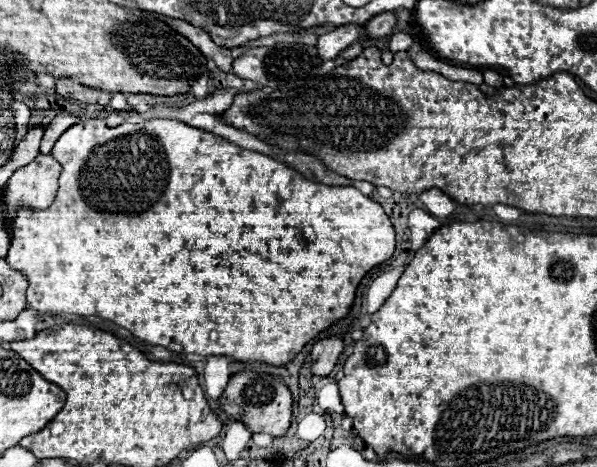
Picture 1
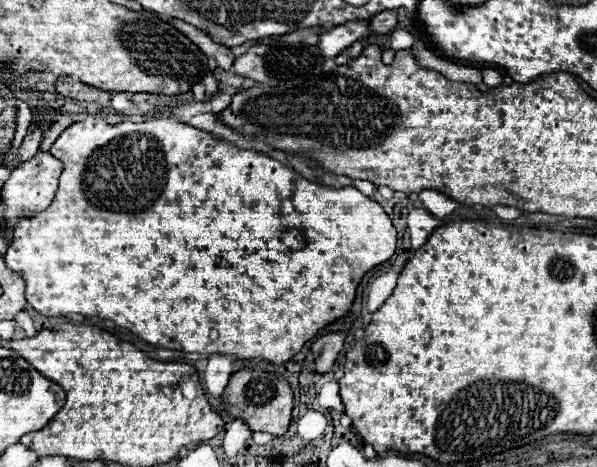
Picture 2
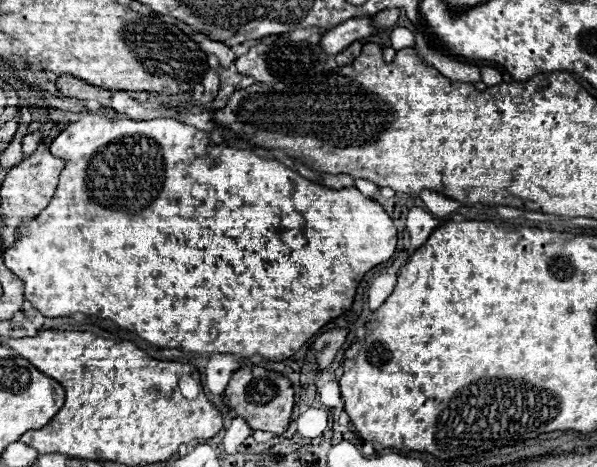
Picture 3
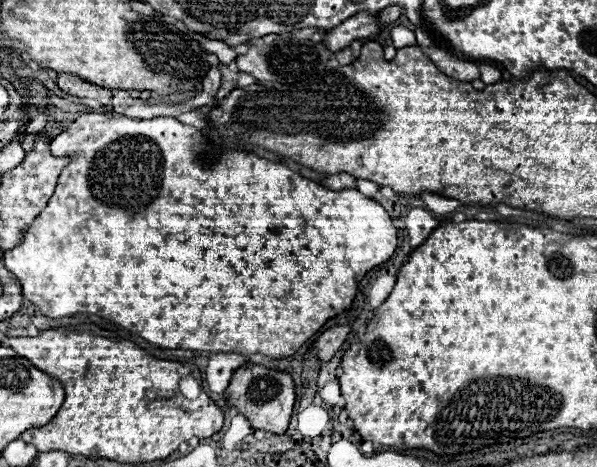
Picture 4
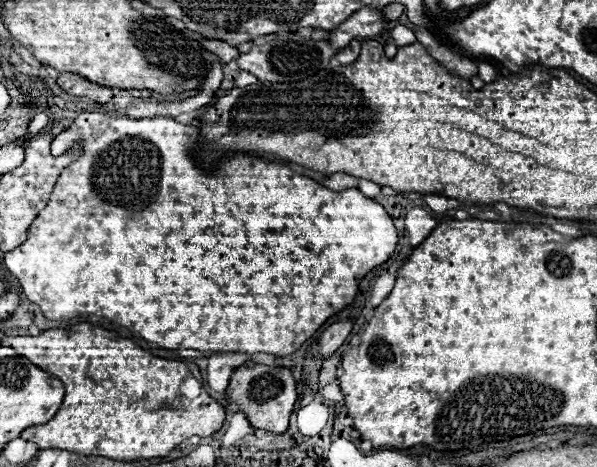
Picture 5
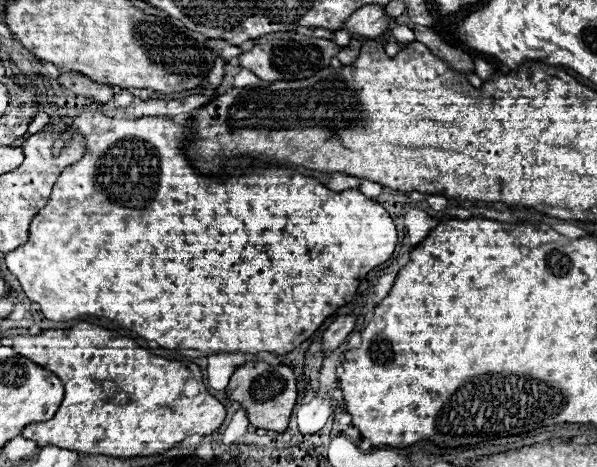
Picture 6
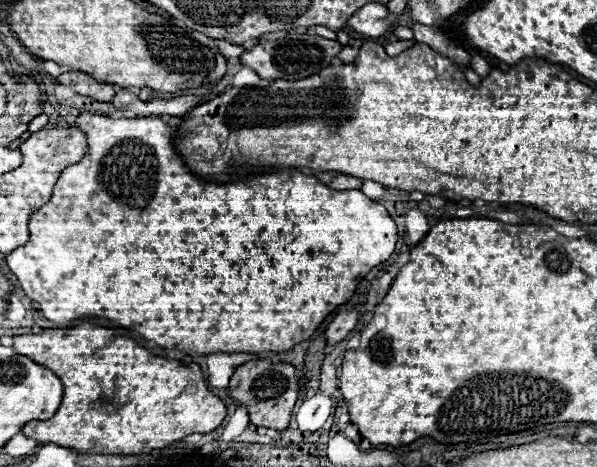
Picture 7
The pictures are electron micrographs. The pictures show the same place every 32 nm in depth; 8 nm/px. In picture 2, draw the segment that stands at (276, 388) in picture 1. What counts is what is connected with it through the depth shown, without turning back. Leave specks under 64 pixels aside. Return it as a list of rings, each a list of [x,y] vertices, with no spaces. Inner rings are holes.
[[[260,368],[238,370],[232,374],[222,400],[224,400],[226,410],[234,418],[242,418],[254,432],[270,432],[274,436],[282,436],[282,434],[286,434],[286,430],[290,426],[294,394],[290,390],[290,384],[284,378],[280,378],[278,374],[270,374]]]

